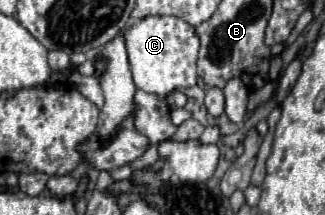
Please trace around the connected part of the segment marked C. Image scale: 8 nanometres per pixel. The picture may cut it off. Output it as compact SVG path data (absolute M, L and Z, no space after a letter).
M146 16L124 30L124 44L136 88L166 98L170 92L190 88L198 82L196 56L200 40L194 26L176 16Z

